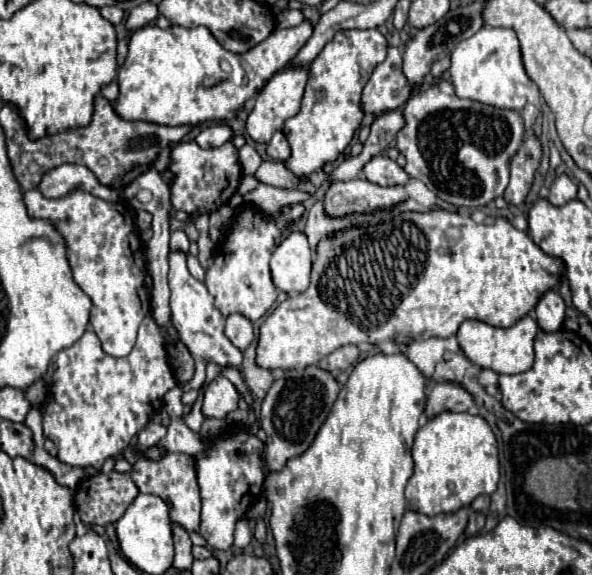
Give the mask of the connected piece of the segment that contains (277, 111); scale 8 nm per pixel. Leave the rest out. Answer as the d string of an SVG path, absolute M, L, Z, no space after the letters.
M289 64L283 70L279 70L257 94L253 110L249 112L247 118L247 132L251 134L251 138L255 142L263 142L267 144L271 140L271 136L283 128L283 122L291 116L295 116L299 112L299 104L301 104L301 96L305 90L305 84L309 80L309 66L297 66L297 64Z

